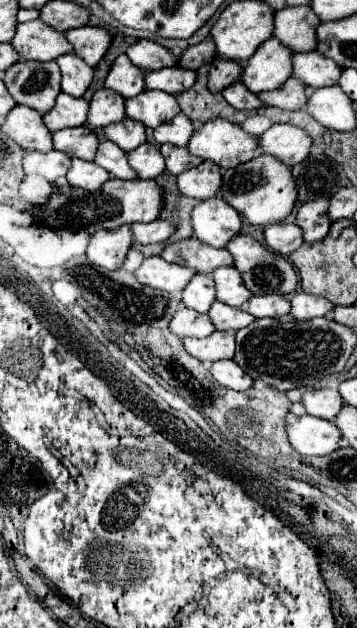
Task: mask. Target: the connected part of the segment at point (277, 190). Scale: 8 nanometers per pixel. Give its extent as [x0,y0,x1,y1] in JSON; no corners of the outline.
[219,154,297,226]

